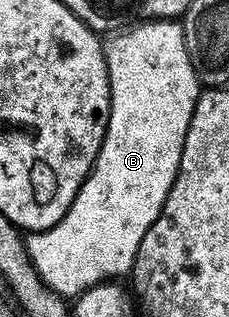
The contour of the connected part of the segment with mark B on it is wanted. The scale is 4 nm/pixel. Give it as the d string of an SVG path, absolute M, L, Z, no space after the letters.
M147 19L139 24L143 25L137 26L138 24L136 24L118 35L112 36L108 40L112 41L106 42L105 45L107 74L111 84L111 110L109 111L109 123L105 131L105 139L101 143L95 165L91 168L91 174L79 186L79 191L76 193L73 203L68 207L64 217L46 231L32 232L25 241L27 253L31 256L31 265L36 273L39 274L40 281L64 299L75 299L80 293L93 288L99 282L106 282L108 279L122 279L121 277L126 278L130 274L131 268L135 265L137 251L141 247L141 239L145 239L145 231L149 231L149 227L153 227L157 215L161 215L161 207L173 187L176 175L179 174L181 151L185 143L185 135L189 131L189 123L193 119L195 104L201 92L201 82L199 76L195 73L194 67L191 66L191 60L185 47L185 39L183 38L183 26L178 20Z

